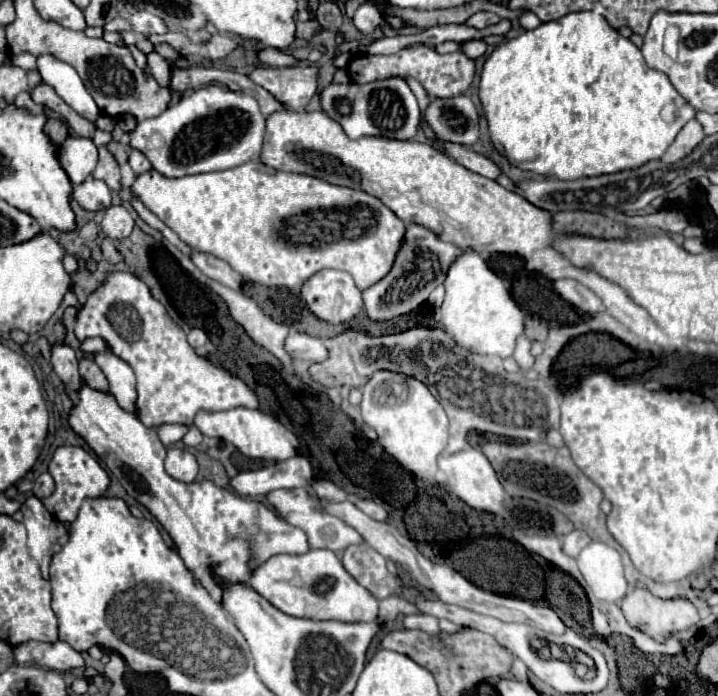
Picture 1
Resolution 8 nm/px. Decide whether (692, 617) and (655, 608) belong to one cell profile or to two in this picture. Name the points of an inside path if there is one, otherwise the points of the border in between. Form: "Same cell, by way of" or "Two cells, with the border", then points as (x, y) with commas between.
Same cell, by way of (674, 611)

